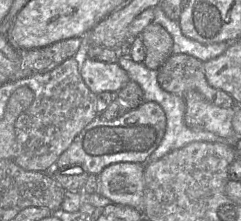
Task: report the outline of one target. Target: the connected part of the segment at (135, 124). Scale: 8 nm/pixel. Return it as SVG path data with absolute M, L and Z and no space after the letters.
M144 102L139 107L128 110L123 116L111 121L101 119L99 114L60 155L56 167L61 169L72 164L81 164L89 174L99 175L107 166L119 162L146 164L150 155L160 145L166 127L166 114L156 102Z

